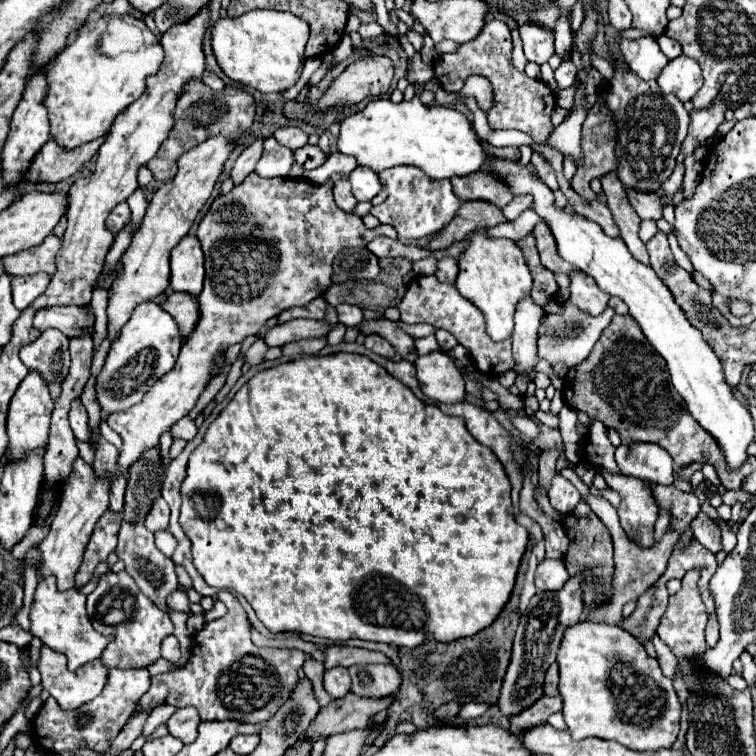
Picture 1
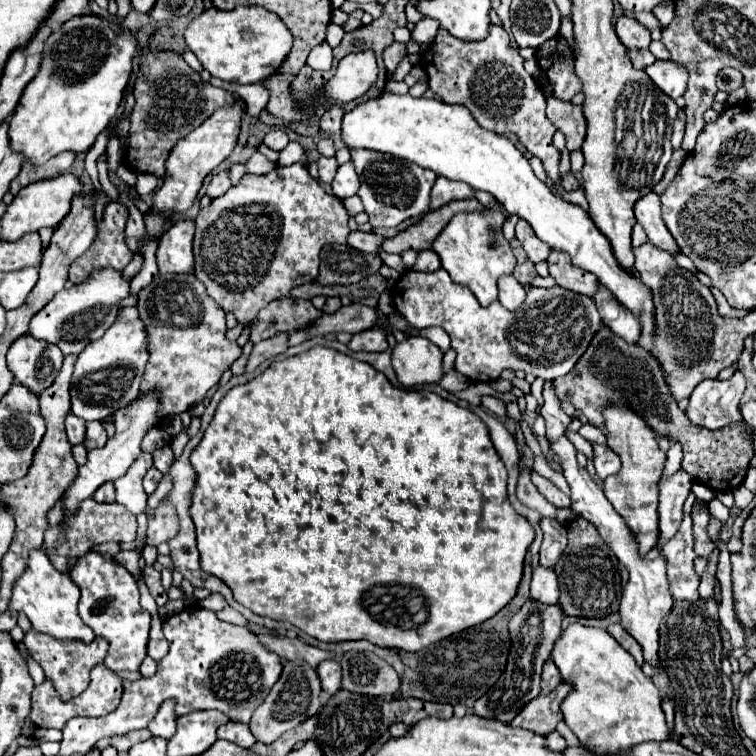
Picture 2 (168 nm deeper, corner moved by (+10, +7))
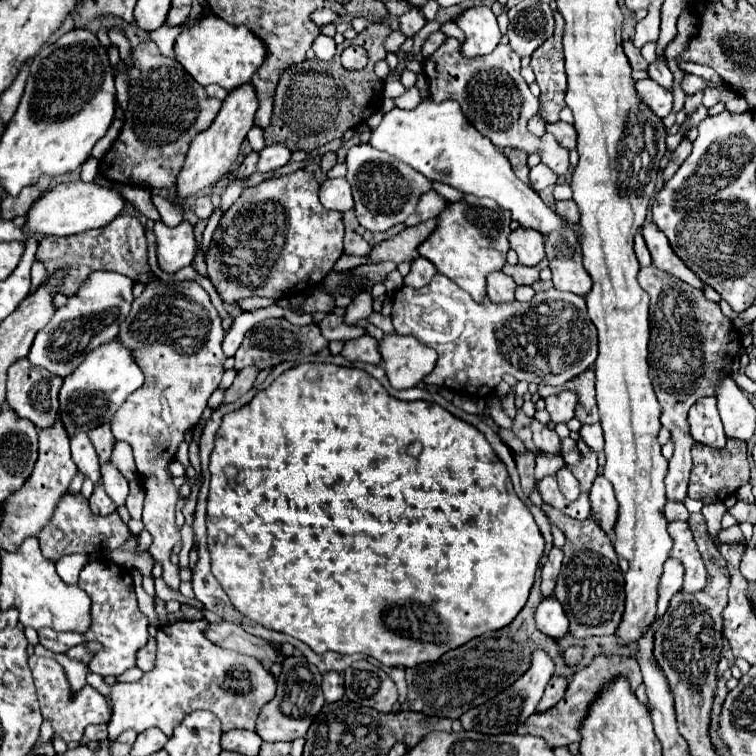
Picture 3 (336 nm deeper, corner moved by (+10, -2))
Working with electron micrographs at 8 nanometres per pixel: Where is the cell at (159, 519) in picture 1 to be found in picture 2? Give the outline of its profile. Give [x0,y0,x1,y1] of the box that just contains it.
[115,454,153,514]

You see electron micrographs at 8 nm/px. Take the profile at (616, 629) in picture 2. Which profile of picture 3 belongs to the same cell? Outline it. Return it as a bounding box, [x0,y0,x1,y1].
[517,657,643,747]

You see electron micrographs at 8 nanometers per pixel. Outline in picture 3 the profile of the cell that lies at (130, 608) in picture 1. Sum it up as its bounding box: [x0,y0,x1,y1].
[39,561,147,677]

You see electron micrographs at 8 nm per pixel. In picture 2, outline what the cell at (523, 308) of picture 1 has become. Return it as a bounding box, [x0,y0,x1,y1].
[499,276,525,312]

